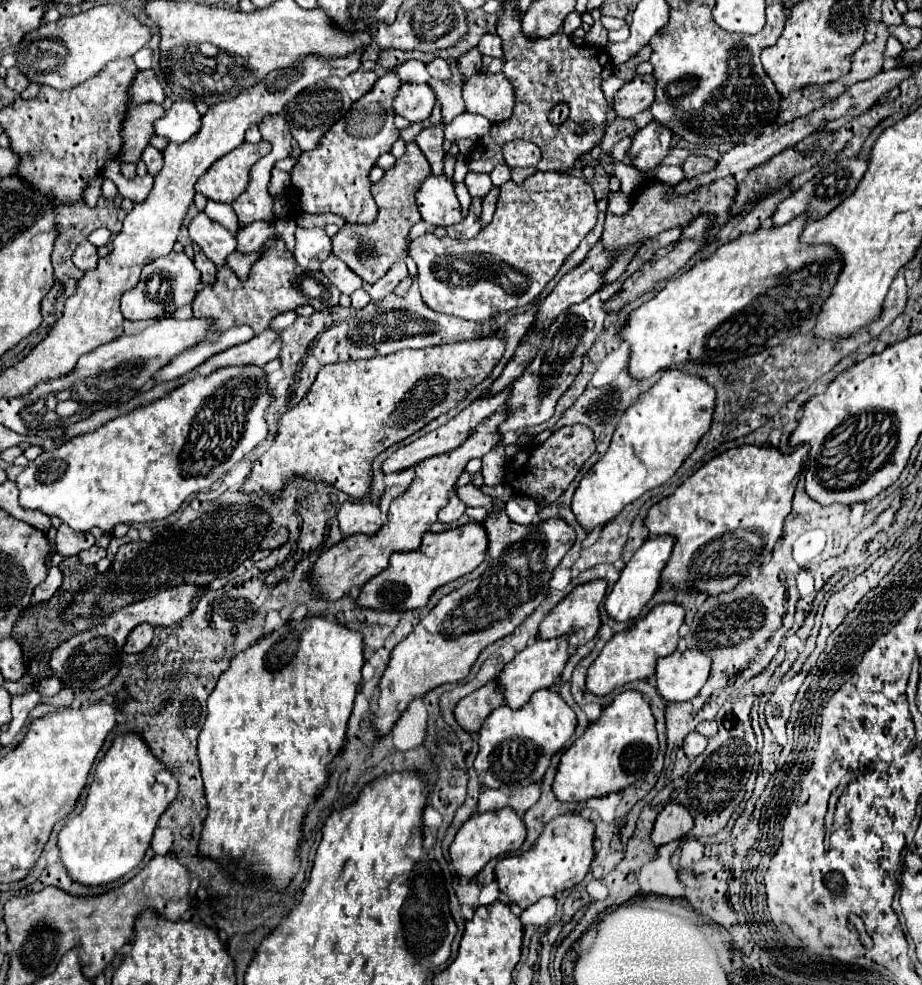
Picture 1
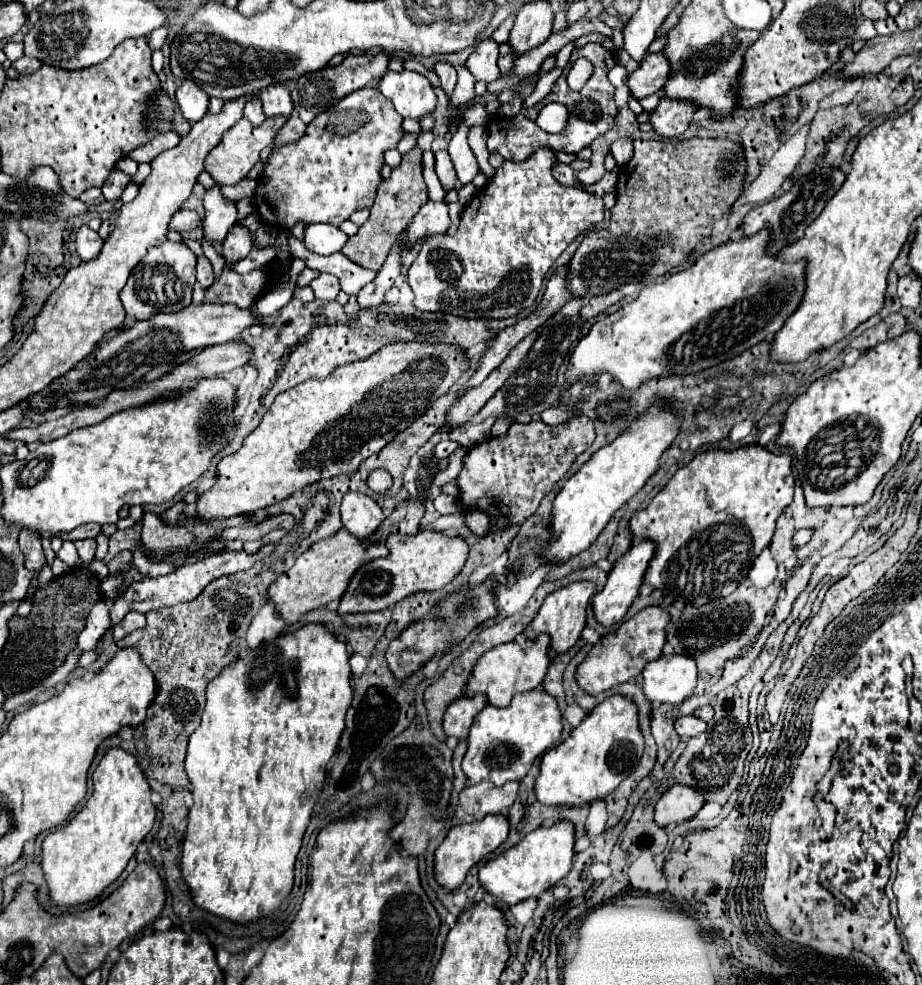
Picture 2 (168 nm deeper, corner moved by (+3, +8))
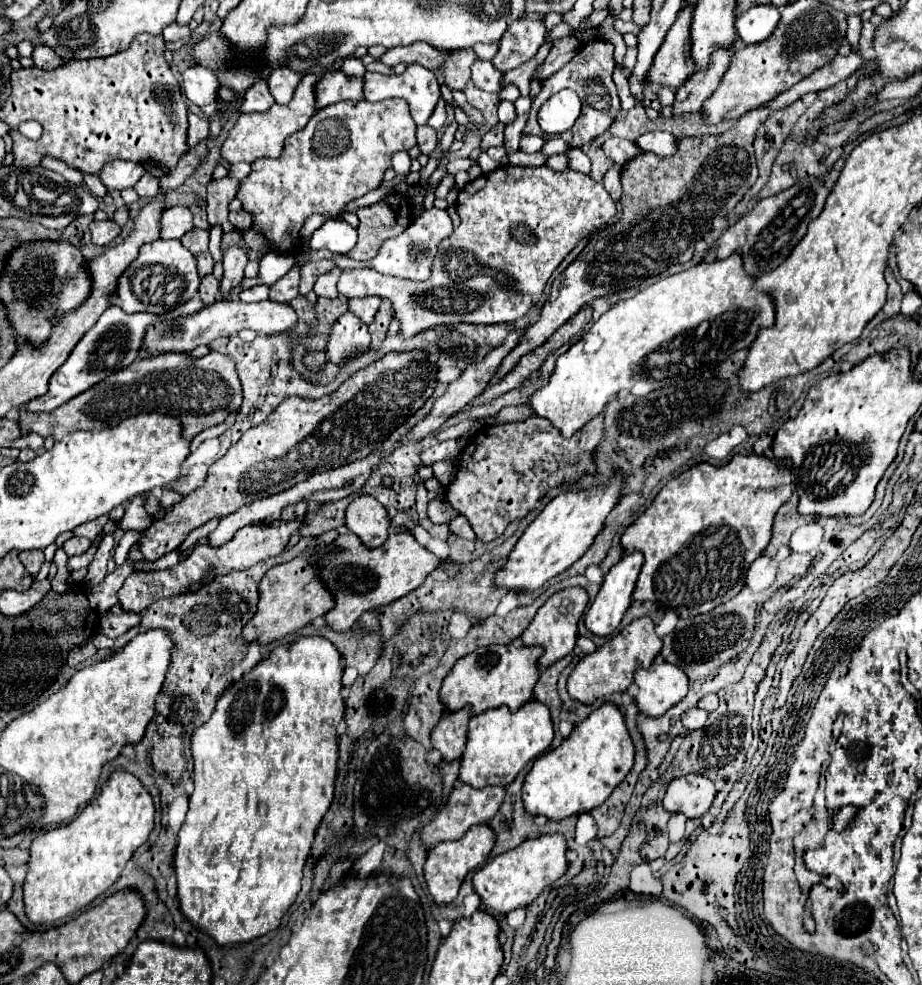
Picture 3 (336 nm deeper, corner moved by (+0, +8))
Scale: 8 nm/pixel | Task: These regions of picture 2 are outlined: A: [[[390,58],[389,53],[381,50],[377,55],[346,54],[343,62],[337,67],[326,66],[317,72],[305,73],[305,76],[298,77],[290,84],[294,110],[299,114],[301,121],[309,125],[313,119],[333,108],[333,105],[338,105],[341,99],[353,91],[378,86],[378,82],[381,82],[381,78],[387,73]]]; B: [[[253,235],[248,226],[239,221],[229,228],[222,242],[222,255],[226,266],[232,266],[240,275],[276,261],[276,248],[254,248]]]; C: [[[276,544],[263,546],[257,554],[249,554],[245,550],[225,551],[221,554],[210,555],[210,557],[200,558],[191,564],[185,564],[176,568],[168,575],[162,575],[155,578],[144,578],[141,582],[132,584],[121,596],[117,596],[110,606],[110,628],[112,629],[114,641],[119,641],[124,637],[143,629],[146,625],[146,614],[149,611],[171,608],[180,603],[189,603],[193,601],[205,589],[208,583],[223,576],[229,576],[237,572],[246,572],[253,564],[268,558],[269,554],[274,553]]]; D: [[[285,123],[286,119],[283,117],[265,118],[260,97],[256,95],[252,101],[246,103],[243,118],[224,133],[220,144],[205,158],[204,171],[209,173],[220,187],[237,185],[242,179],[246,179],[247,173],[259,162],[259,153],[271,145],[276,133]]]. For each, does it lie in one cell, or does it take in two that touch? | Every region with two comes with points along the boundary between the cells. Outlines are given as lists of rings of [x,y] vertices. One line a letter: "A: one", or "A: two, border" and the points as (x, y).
A: one
B: two, border (254, 248), (246, 256), (231, 265)
C: two, border (145, 614), (142, 611), (130, 610), (111, 628)
D: two, border (243, 118), (246, 118), (254, 125), (261, 124), (266, 118)

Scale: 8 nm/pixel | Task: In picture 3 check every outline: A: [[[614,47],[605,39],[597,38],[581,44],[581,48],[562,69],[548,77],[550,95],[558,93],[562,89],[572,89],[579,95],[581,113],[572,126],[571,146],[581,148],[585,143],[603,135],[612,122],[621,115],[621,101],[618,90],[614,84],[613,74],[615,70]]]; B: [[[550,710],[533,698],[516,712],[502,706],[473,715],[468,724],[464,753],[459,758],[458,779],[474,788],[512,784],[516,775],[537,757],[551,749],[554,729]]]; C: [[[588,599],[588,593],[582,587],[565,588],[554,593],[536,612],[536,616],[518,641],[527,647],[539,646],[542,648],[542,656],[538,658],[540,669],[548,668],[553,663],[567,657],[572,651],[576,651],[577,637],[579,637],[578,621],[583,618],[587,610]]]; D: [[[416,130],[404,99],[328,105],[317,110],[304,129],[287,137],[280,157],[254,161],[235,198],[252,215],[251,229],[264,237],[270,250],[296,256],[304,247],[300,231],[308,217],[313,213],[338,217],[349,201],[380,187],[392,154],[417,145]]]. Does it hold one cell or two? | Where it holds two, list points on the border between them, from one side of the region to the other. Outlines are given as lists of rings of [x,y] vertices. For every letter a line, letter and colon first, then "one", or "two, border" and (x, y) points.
A: one
B: one
C: one
D: one

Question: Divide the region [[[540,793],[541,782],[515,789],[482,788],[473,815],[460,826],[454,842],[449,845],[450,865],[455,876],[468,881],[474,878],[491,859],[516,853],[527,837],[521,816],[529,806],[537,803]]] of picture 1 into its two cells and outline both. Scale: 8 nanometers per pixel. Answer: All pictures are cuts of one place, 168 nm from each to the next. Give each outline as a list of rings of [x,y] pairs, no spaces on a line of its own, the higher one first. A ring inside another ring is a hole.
[[[541,782],[515,789],[482,788],[474,812],[499,812],[500,809],[510,808],[518,816],[523,816],[529,806],[534,806],[537,803],[540,793]]]
[[[504,808],[499,812],[473,812],[455,835],[454,842],[449,845],[450,865],[457,878],[468,881],[474,878],[491,859],[516,853],[524,844],[527,832],[521,816],[513,812],[513,809]]]

